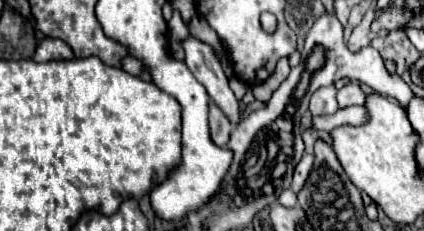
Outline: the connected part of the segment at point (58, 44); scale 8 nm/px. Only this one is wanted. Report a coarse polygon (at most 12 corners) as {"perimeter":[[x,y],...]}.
{"perimeter":[[58,38],[38,42],[32,60],[70,60],[70,46]]}

